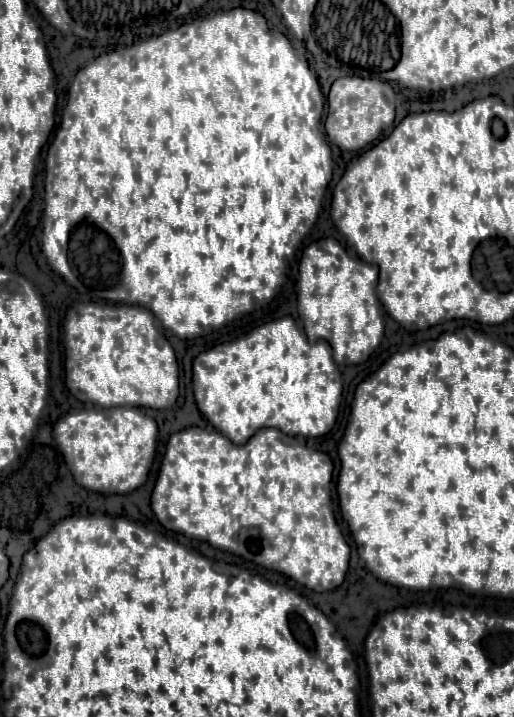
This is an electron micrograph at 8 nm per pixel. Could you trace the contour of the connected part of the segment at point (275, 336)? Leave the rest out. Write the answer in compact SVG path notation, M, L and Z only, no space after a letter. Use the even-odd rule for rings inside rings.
M290 316L202 352L196 356L192 372L200 412L234 444L246 444L250 434L262 430L262 426L274 426L290 436L318 438L326 436L336 424L342 378L332 360L332 350L326 342L310 344Z

